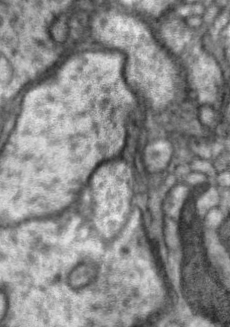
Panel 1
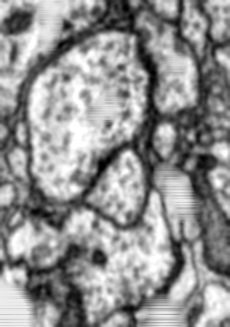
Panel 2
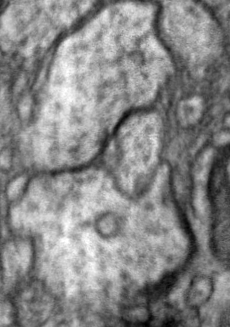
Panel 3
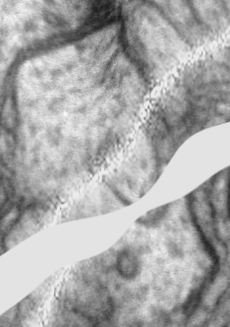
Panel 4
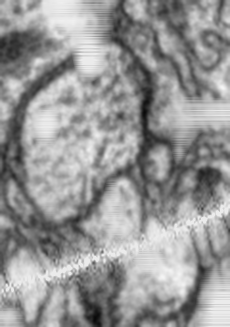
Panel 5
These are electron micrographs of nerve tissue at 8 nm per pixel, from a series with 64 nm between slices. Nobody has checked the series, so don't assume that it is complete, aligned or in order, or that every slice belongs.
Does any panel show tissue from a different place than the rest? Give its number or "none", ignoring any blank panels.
none

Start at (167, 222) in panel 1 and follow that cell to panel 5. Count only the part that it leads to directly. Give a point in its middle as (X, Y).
(222, 240)

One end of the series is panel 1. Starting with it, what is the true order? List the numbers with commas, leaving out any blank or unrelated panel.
1, 3, 4, 2, 5

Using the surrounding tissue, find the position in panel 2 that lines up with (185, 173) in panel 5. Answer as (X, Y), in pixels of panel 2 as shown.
(185, 156)

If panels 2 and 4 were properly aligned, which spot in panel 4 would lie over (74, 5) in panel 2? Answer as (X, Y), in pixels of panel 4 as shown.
(67, 2)

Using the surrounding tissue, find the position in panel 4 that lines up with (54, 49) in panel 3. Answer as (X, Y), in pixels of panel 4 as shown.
(14, 72)

